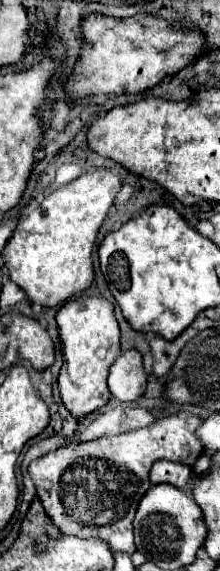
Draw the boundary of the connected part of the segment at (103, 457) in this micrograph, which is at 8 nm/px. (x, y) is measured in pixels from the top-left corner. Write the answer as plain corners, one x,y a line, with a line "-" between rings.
178,411
148,427
126,431
116,437
66,443
32,461
28,473
46,513
64,535
106,539
112,551
126,551
132,555
136,551
132,521
140,499
150,489
148,471
152,463
168,459
194,467
204,451
204,445
196,435
202,421
202,417
196,417
190,411

